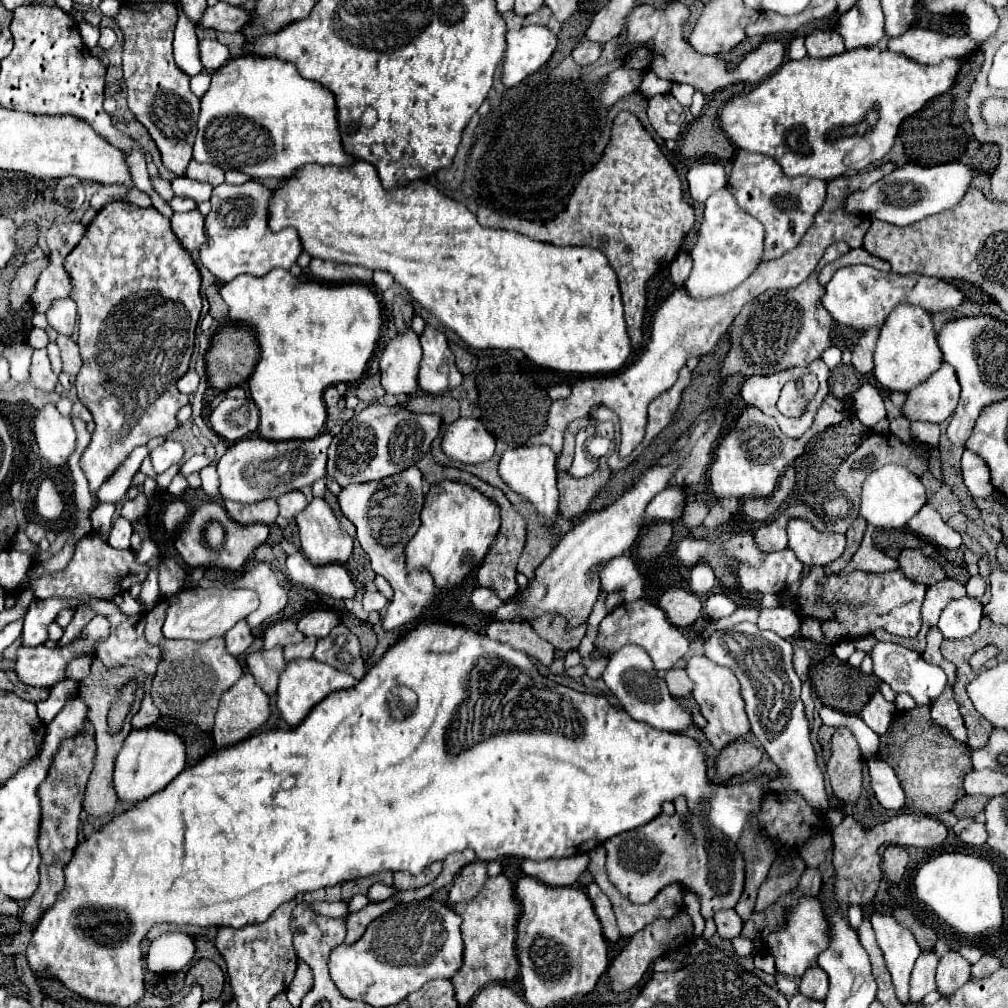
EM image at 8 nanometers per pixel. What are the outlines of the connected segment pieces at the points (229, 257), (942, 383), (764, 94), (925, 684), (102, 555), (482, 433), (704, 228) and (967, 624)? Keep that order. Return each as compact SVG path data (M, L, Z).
M249 180L241 186L221 184L213 188L211 194L211 212L205 218L205 236L207 244L201 246L201 262L203 266L217 276L221 282L229 282L239 274L251 276L265 276L273 268L289 270L297 264L299 256L303 254L301 238L297 230L285 228L281 232L273 232L269 228L269 204L273 190Z
M945 362L935 374L931 374L931 378L907 394L903 412L911 420L941 424L955 412L959 394L961 386L955 368Z
M865 48L867 56L863 60L863 50L847 50L839 56L789 60L779 66L767 80L763 80L749 94L739 94L723 104L719 112L719 126L725 136L741 150L749 154L765 154L779 162L785 176L809 176L823 182L839 178L849 172L859 172L863 168L875 166L891 150L897 136L899 124L919 112L927 100L945 94L957 76L957 60L945 58L941 64L929 66L913 62L903 54L891 54L889 50Z
M879 642L879 644L875 644L871 658L873 658L875 676L879 680L883 680L885 684L889 684L895 694L901 694L901 692L911 694L919 706L931 706L943 694L943 690L949 684L945 672L939 666L927 664L921 658L921 654L917 654L905 646L891 644L891 642Z
M91 532L83 536L77 542L75 556L63 568L61 572L45 572L41 578L35 576L33 570L27 572L25 580L17 588L21 594L25 588L31 588L35 600L47 600L47 598L77 598L77 596L91 596L91 598L105 598L111 600L115 594L121 594L129 590L135 584L143 584L147 580L149 566L137 562L137 554L133 550L117 550L107 540L103 540L99 534Z
M459 418L447 426L441 450L449 460L461 464L479 464L495 454L495 438L479 420Z
M723 188L705 202L705 214L699 226L699 240L691 250L693 270L685 282L685 288L693 298L727 294L743 280L747 280L751 270L755 270L755 266L759 264L761 252L763 226L759 226L757 218L751 218L743 208L739 208L735 198L731 198L731 192Z
M959 598L943 610L939 618L939 630L945 640L963 640L977 632L983 616L983 604L973 598Z

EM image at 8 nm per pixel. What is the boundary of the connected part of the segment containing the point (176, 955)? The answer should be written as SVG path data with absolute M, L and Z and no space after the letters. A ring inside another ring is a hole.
M165 932L155 938L147 952L147 968L151 972L177 972L185 968L193 958L195 946L191 936L181 932Z

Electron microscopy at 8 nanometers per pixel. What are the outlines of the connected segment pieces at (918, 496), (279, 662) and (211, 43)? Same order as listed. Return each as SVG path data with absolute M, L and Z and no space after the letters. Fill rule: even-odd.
M887 464L875 472L871 472L861 486L861 510L859 514L867 520L867 524L875 528L903 528L925 504L925 488L921 480L911 474L907 468L897 464Z
M275 646L271 650L257 650L247 656L247 670L253 674L255 682L269 696L275 694L277 690L279 670L283 670L283 666L285 666L285 658L281 646Z
M201 40L201 62L205 66L205 70L209 72L215 72L217 68L221 68L229 58L229 48L223 46L221 42L215 42L215 40Z

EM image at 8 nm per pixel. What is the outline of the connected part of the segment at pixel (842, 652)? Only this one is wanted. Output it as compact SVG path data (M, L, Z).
M841 640L839 644L835 644L835 656L837 656L839 660L847 660L855 649L853 640Z

